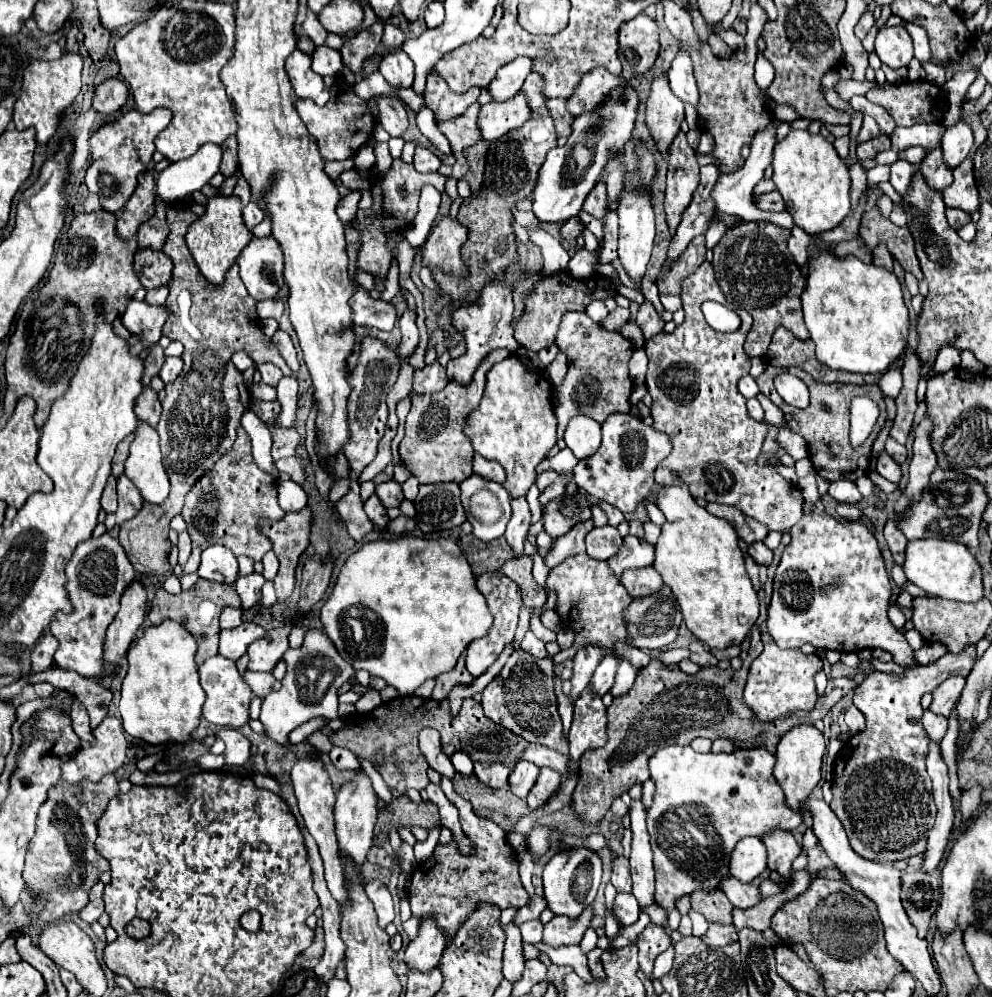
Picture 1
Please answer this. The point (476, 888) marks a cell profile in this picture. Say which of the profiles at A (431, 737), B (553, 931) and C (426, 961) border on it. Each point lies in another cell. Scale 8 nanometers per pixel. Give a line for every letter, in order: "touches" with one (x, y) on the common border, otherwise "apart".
A: touches (446, 775)
B: apart
C: touches (436, 926)

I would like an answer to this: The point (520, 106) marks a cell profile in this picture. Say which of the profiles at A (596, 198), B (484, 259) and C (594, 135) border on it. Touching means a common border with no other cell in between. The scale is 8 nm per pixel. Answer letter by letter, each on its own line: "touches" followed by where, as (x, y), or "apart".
A: apart
B: touches (519, 126)
C: apart

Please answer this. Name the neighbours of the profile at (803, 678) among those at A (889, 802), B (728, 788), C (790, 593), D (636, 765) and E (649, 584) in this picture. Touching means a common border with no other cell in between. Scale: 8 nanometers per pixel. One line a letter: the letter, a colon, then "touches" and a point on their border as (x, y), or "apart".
A: apart
B: apart
C: touches (778, 645)
D: touches (752, 711)
E: apart

